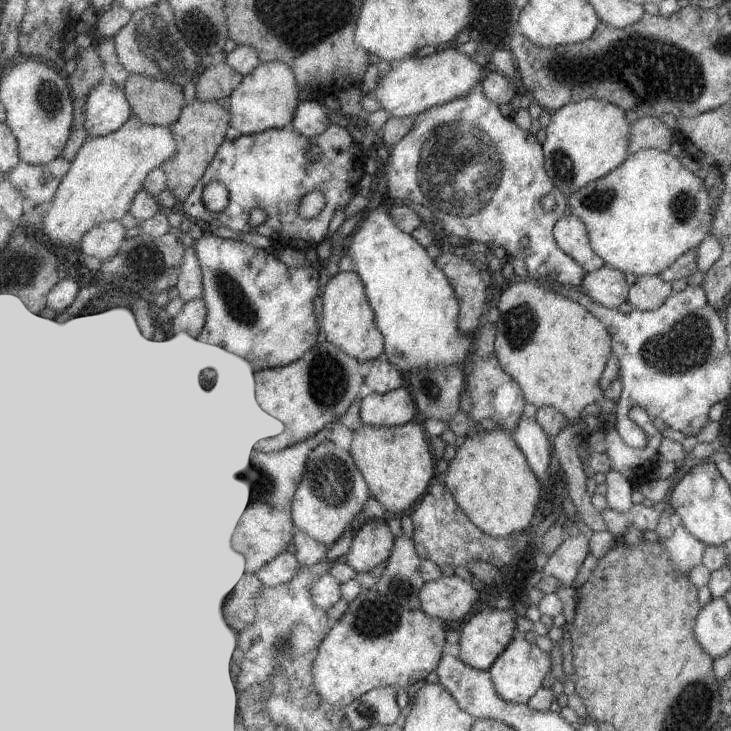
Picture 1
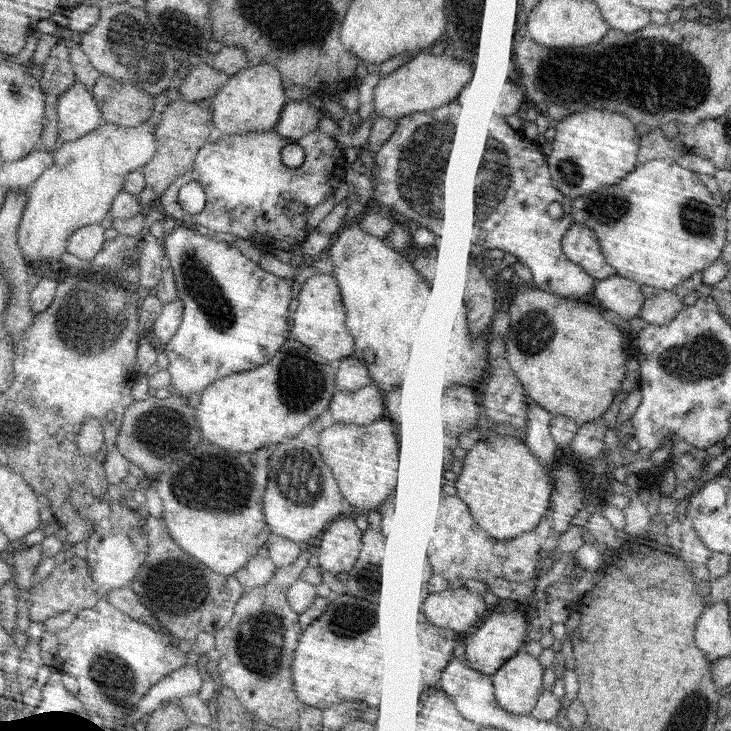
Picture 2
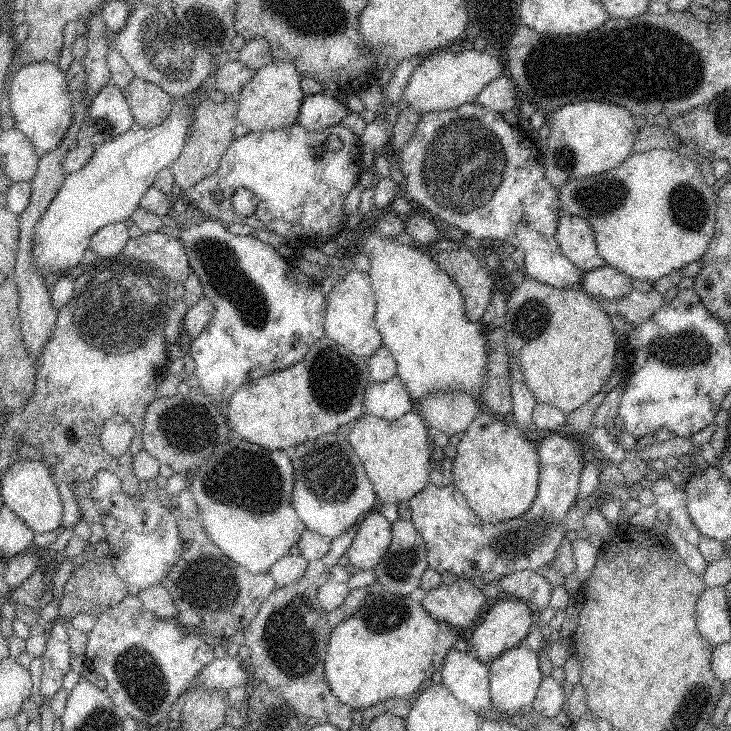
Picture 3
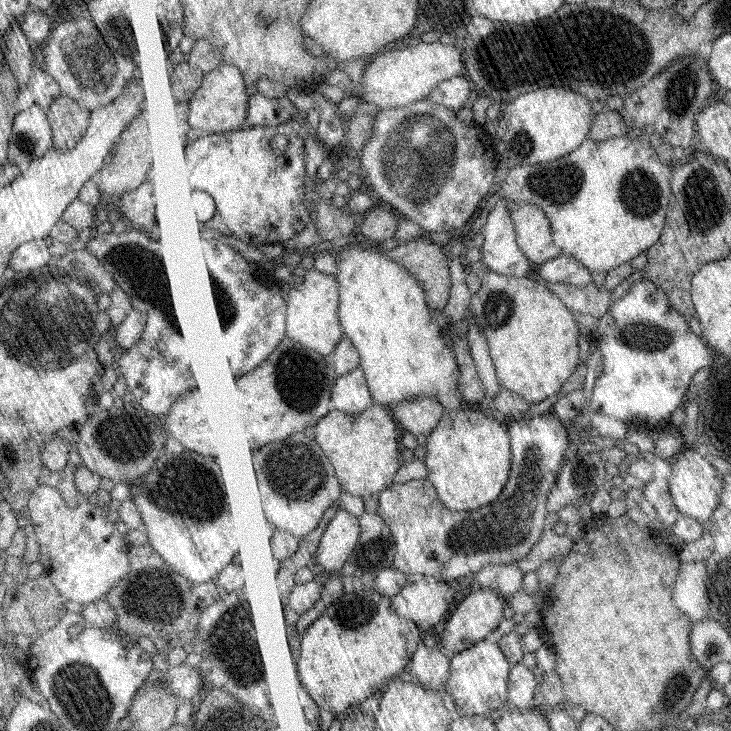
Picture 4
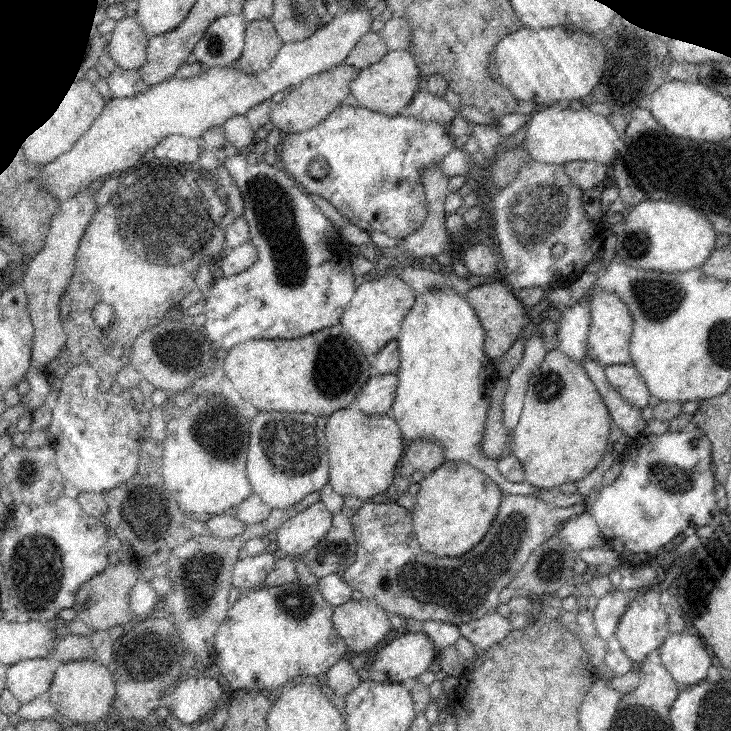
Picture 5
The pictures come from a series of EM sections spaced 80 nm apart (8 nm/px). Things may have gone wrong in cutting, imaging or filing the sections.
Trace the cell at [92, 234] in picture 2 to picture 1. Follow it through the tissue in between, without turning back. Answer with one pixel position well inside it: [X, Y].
[105, 242]

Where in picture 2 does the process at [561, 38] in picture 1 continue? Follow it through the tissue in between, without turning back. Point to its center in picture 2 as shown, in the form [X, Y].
[560, 21]

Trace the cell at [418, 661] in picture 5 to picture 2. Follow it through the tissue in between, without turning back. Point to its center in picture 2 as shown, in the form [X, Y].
[502, 636]

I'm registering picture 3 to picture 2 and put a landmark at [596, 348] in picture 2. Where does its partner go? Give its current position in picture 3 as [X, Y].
[583, 338]

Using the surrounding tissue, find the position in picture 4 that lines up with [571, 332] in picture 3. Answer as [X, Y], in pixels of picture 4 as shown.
[531, 323]

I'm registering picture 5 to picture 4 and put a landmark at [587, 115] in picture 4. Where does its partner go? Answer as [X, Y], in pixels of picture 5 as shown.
[705, 247]

